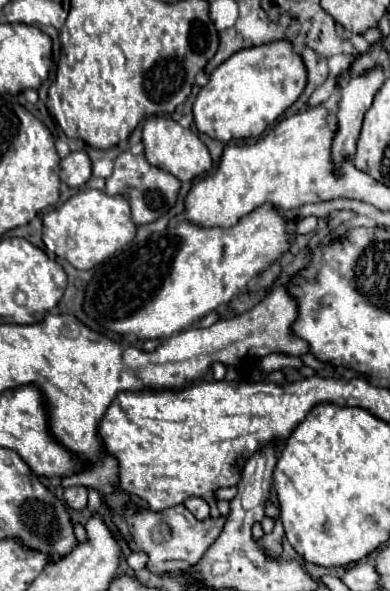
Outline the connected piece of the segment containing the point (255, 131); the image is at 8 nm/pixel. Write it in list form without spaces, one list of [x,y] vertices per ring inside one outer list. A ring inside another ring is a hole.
[[[287,40],[239,50],[221,66],[217,66],[209,76],[209,84],[199,90],[193,102],[195,126],[199,132],[223,142],[229,142],[233,138],[257,138],[299,98],[299,94],[305,88],[305,80],[307,80],[307,72],[305,72],[303,60],[297,52],[293,52],[291,42]]]

